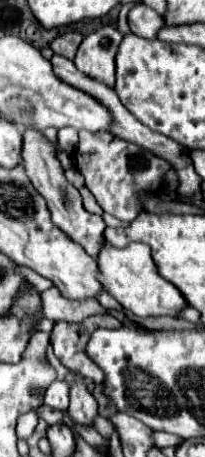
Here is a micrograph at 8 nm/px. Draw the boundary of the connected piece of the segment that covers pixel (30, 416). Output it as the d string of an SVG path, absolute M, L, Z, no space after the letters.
M30 411L18 418L16 433L19 439L27 440L34 432L38 423L38 416L34 411Z

